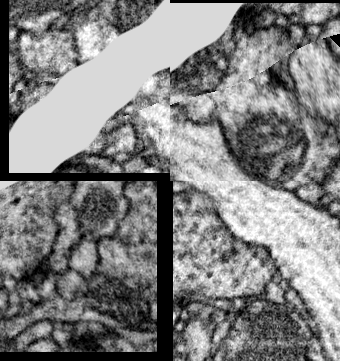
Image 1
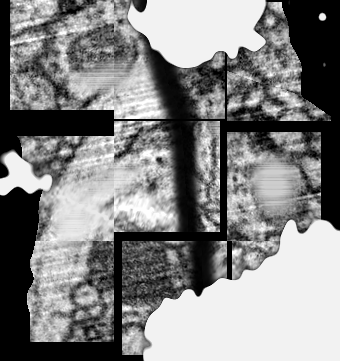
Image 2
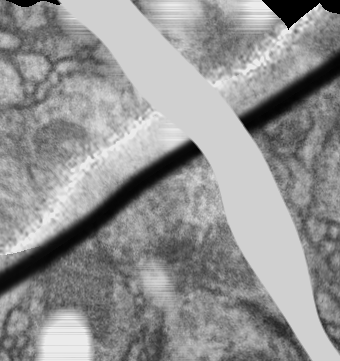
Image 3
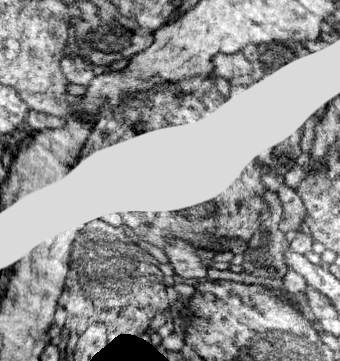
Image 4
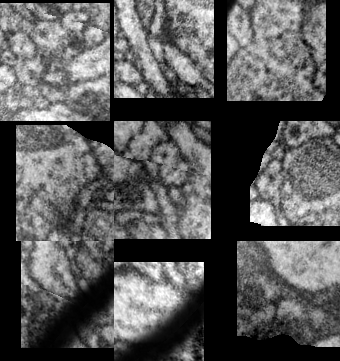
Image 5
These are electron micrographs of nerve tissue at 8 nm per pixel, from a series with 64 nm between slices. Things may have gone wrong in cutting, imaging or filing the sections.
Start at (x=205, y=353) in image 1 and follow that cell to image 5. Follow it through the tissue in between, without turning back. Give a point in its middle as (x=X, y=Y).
(x=49, y=268)

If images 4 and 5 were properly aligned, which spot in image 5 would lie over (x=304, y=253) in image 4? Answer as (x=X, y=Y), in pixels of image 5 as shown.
(x=135, y=59)

